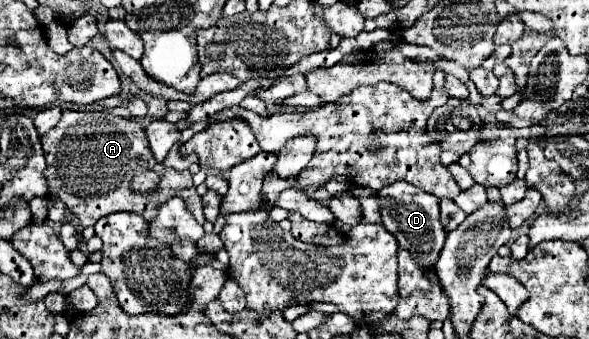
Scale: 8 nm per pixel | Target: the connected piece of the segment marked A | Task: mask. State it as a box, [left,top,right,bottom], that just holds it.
[41,111,205,227]

